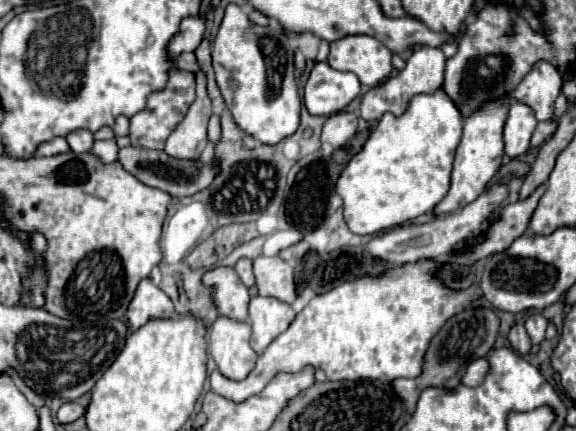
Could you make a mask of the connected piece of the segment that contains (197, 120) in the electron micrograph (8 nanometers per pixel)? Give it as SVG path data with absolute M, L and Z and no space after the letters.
M196 73L196 101L190 105L184 121L176 127L176 131L166 141L166 153L176 159L192 159L198 161L202 149L208 143L206 123L212 115L212 105L206 95L206 73Z

